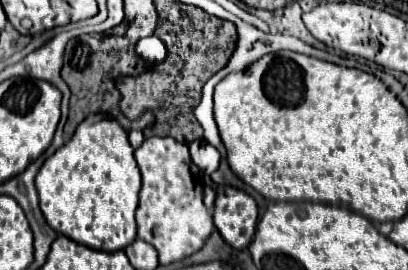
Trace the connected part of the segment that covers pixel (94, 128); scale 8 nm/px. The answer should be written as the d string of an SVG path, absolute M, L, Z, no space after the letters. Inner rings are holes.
M95 113L95 117L83 119L73 137L59 147L37 173L37 193L39 205L47 219L47 223L61 235L83 243L91 249L99 251L119 251L125 249L137 235L135 235L135 209L137 209L137 195L141 189L141 175L137 163L133 159L133 147L127 141L127 131L105 113Z

